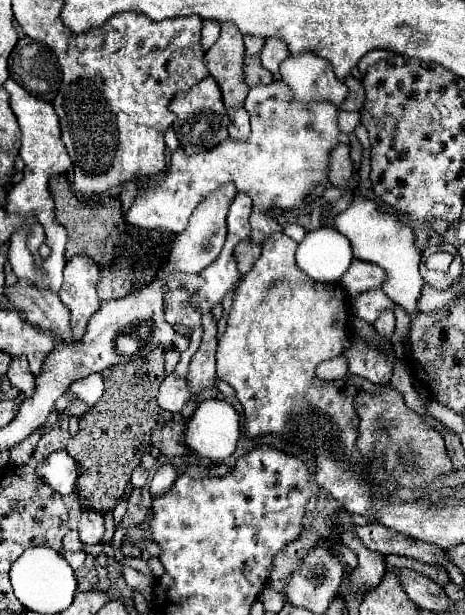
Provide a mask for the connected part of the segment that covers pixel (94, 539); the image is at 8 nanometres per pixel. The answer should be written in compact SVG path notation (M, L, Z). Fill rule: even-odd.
M86 510L80 518L78 532L80 532L82 544L98 544L104 536L104 518L102 518L102 514Z

